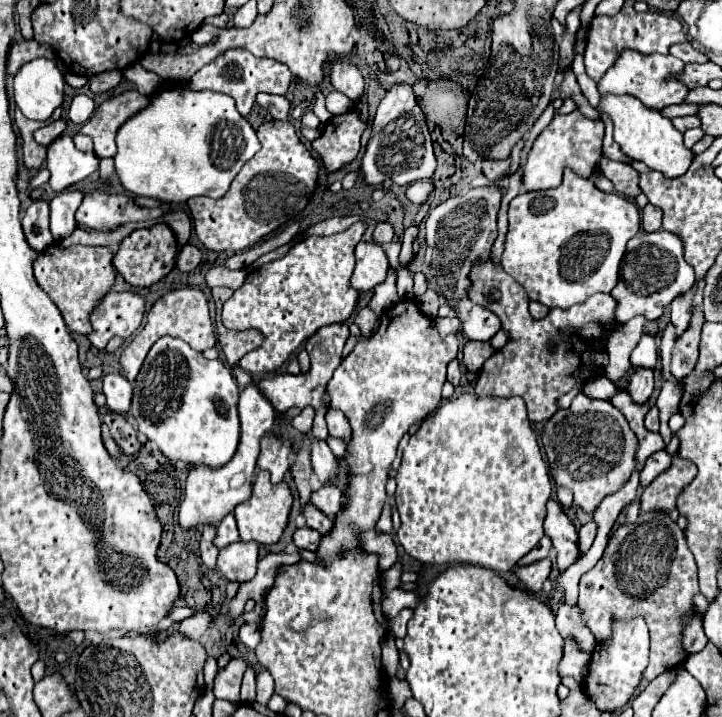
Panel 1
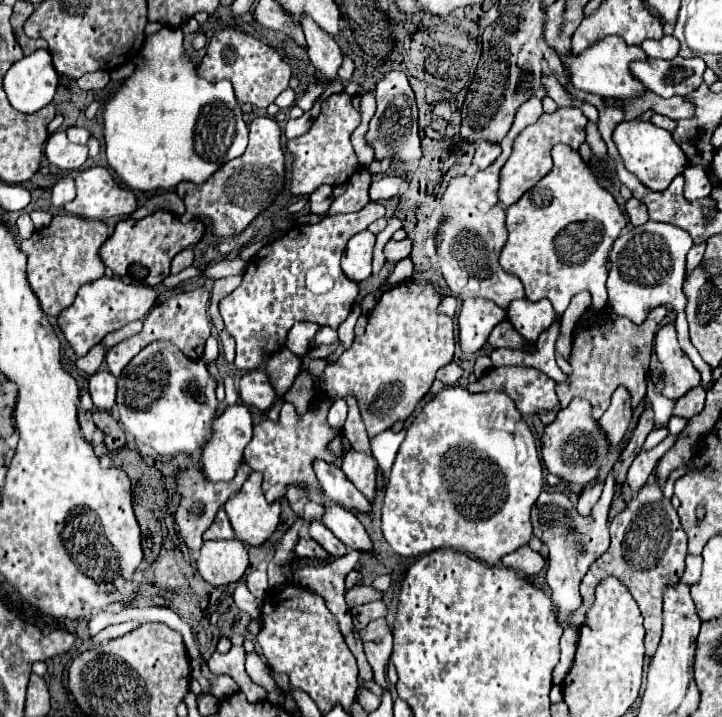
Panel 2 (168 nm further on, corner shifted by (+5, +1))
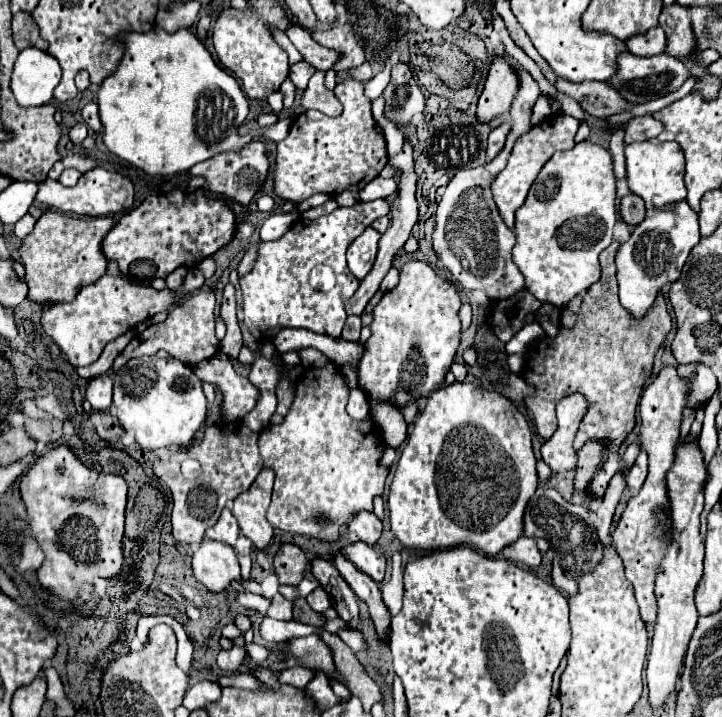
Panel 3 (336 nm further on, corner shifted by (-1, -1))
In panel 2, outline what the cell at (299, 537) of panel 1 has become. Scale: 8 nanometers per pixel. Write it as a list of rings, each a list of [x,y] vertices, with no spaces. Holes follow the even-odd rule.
[[[300,538],[298,544],[296,544],[296,556],[298,556],[298,558],[308,558],[308,560],[314,560],[314,558],[326,560],[326,558],[328,558],[328,552],[326,552],[318,542]]]

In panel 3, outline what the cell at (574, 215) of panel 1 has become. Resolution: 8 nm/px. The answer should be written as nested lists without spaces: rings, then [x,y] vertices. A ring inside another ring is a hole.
[[[578,142],[572,150],[556,152],[542,172],[538,174],[536,182],[532,184],[526,202],[516,210],[516,244],[512,250],[512,260],[518,270],[526,278],[526,290],[540,302],[550,302],[554,306],[566,306],[568,300],[584,292],[598,280],[600,264],[598,256],[604,248],[608,248],[614,240],[614,224],[618,220],[616,214],[616,178],[612,172],[612,156],[606,148],[596,146],[592,142]]]

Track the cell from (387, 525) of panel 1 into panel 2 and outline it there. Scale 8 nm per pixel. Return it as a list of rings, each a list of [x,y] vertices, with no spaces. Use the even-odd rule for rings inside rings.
[[[348,550],[348,554],[346,554],[344,558],[336,558],[336,560],[334,560],[332,564],[328,564],[328,566],[322,566],[322,568],[302,566],[300,570],[294,572],[294,584],[300,586],[300,588],[308,588],[308,590],[312,590],[312,592],[316,592],[318,596],[324,598],[328,610],[330,610],[330,612],[334,614],[334,618],[338,620],[338,628],[340,628],[340,632],[342,632],[342,636],[344,636],[344,642],[348,644],[350,652],[354,654],[354,658],[356,658],[356,662],[358,662],[360,676],[362,676],[364,680],[372,680],[372,668],[370,668],[370,664],[366,662],[366,656],[364,656],[364,650],[362,650],[362,642],[360,642],[360,638],[358,638],[358,632],[354,630],[352,616],[350,616],[350,608],[348,608],[348,604],[344,602],[344,578],[346,578],[348,572],[352,572],[352,570],[356,568],[356,562],[358,562],[362,556],[364,556],[364,554],[356,554],[356,552]]]

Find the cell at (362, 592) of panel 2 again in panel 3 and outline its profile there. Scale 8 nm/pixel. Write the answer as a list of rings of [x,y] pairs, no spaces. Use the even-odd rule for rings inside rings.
[[[317,587],[306,598],[309,606],[318,613],[323,613],[328,608],[331,608],[331,602],[326,591],[321,587]]]

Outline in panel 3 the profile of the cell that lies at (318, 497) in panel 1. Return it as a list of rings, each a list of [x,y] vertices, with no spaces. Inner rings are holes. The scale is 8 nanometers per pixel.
[[[354,542],[354,544],[346,544],[344,546],[344,552],[346,552],[348,560],[352,560],[372,580],[380,582],[384,578],[384,572],[386,572],[386,556],[384,556],[384,552],[378,554],[376,546],[370,548],[370,544]]]

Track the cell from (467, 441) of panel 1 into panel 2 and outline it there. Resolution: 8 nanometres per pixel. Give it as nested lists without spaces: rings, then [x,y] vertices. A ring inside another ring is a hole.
[[[460,384],[444,386],[438,394],[430,396],[430,400],[424,404],[422,412],[410,422],[410,426],[406,430],[406,438],[398,450],[398,456],[394,460],[390,480],[386,486],[386,496],[384,496],[384,506],[382,506],[382,534],[384,534],[386,542],[392,546],[392,550],[398,552],[400,556],[422,556],[426,552],[434,552],[440,548],[452,548],[452,550],[466,552],[466,554],[474,556],[476,560],[482,560],[482,562],[494,566],[500,562],[500,558],[504,554],[528,544],[528,540],[532,536],[530,510],[532,510],[532,502],[536,502],[542,488],[544,488],[544,472],[542,472],[540,456],[536,452],[534,436],[532,436],[530,428],[526,426],[526,422],[522,420],[522,414],[516,410],[512,398],[508,398],[506,394],[500,394],[500,392],[470,394],[466,390],[466,386],[460,386]],[[472,456],[488,456],[490,460],[474,460]]]

